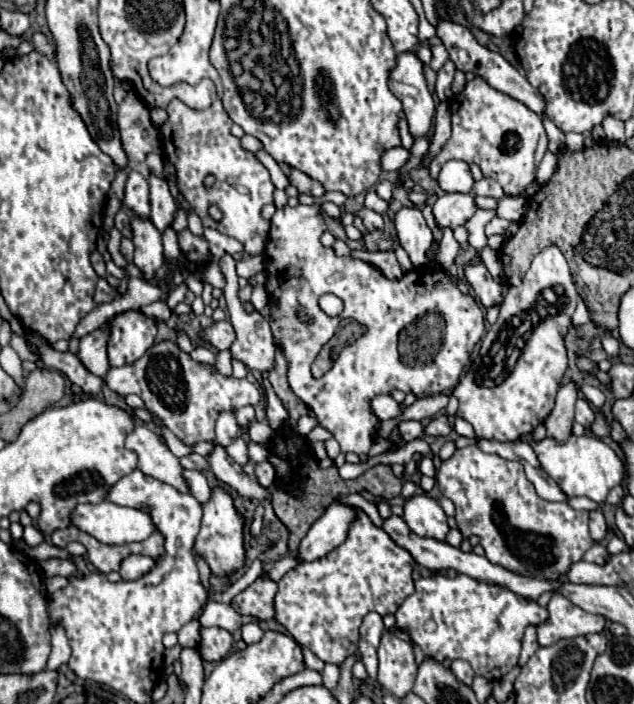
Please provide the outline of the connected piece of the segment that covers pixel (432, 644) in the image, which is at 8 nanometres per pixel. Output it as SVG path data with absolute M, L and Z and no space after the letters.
M435 575L429 579L419 579L415 583L415 593L405 599L405 603L395 613L397 627L411 633L411 641L423 649L425 655L443 661L443 659L465 659L471 663L475 675L481 675L489 681L499 681L511 667L517 665L521 653L521 637L525 627L541 621L547 621L547 609L539 607L533 599L515 595L509 589L485 585L469 575L457 575L455 579L447 575Z

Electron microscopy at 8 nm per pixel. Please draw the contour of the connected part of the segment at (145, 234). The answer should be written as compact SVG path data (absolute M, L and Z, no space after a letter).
M133 217L133 243L135 243L135 259L133 263L141 269L145 279L155 279L159 267L163 267L163 243L157 229L153 229L151 221L141 221Z

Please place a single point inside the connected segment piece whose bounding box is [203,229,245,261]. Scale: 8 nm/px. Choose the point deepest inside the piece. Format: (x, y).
(219, 244)

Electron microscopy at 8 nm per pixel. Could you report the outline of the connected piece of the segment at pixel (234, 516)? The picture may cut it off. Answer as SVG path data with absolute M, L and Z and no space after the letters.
M221 487L213 489L209 503L203 505L203 521L201 521L201 531L195 543L195 553L207 559L213 575L229 575L243 567L243 561L245 561L243 517L235 511L231 495Z

